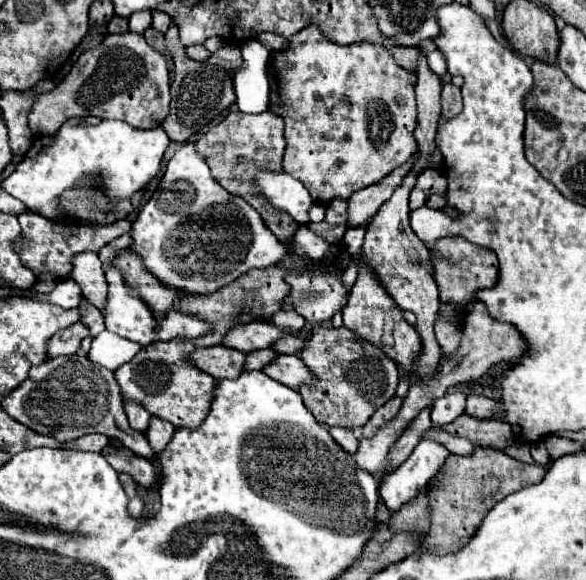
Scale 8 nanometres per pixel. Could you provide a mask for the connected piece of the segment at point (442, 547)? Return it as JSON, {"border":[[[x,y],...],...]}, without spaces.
{"border":[[[479,447],[469,457],[449,455],[439,475],[435,475],[427,487],[427,499],[431,509],[431,527],[423,535],[421,547],[433,551],[437,555],[457,553],[471,535],[477,533],[483,517],[495,507],[495,503],[503,501],[507,495],[525,489],[527,485],[535,485],[545,477],[545,467],[527,465],[511,459],[503,451]]]}

